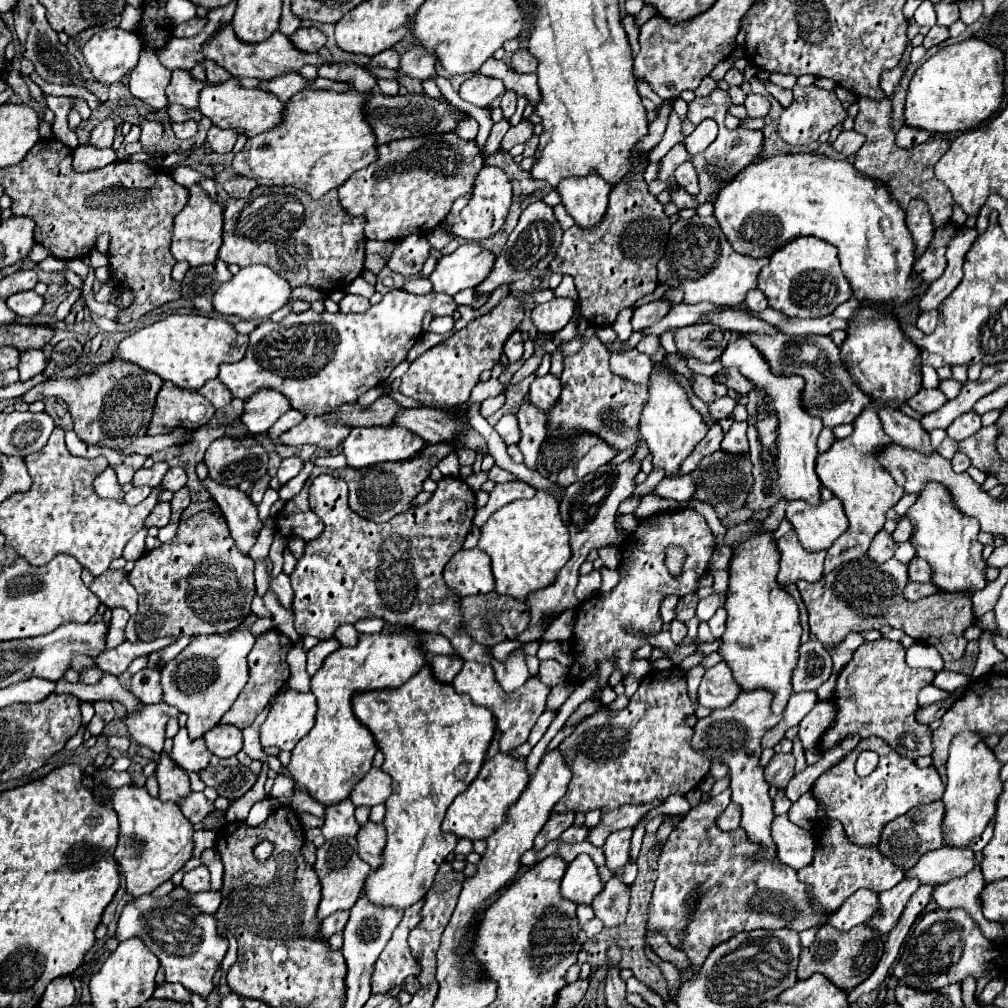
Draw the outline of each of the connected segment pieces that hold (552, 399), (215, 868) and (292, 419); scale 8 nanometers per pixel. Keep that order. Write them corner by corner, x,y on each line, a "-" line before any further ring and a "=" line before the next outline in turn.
547,374
543,378
535,378
531,384
531,390
529,390
531,402
543,412
551,410
557,404
559,396
561,396
561,382
553,374
=
207,848
201,854
201,860
209,868
209,872
211,872
211,888
219,890
223,886
223,864
219,860
219,852
215,848
=
289,410
289,412
285,412
265,434
275,442
277,438
279,438
279,434
281,432
285,432
285,430
289,430
289,428
293,428
295,424
299,424
301,422
301,414
299,412
295,412
295,410

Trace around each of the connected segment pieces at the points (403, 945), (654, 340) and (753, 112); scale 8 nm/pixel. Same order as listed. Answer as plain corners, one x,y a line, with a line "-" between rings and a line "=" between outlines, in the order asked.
419,900
417,904
413,904
405,910
401,924
395,928
389,944
381,952
381,956
375,964
375,972
371,976
373,994
375,992
387,992
389,988
401,986
405,982
405,978
409,978
409,976
419,976
421,966
411,954
411,948
407,944
407,936
419,924
423,904
425,902
=
649,335
642,339
636,348
639,352
650,356
661,348
660,338
655,335
=
749,94
745,100
745,108
751,118
765,118
769,114
769,100
759,94

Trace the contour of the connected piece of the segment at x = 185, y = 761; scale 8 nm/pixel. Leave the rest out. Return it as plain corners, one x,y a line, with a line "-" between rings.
179,728
173,738
173,760
187,772
201,772
211,762
211,752
205,746
205,740
189,740
187,728

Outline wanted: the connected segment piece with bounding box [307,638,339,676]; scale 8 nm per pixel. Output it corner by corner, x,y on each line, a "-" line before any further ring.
333,638
321,640
317,646
313,646
313,648
307,652
307,674
313,676
313,674
321,668
323,660
325,660
331,652
335,652
337,648
339,648
339,642
333,640

